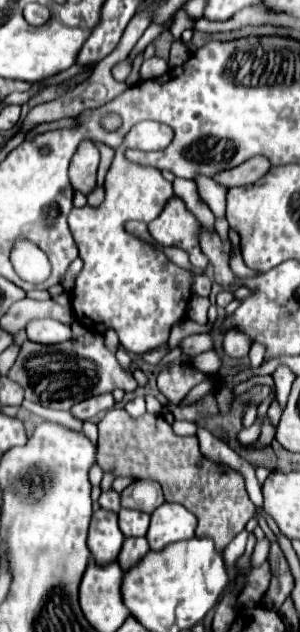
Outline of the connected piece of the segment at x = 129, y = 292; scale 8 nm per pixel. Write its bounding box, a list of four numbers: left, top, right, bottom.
[68,147,192,355]

